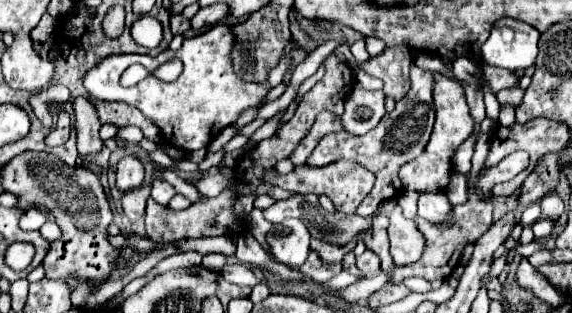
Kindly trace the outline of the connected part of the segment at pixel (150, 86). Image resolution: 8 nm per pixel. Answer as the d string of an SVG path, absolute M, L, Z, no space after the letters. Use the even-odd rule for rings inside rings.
M215 24L211 30L195 38L187 38L183 42L181 50L177 52L177 58L183 62L183 72L177 80L169 84L161 84L151 76L155 68L171 60L171 52L163 52L157 58L141 56L141 54L109 54L85 72L83 86L89 92L89 96L93 96L95 100L105 100L105 102L117 100L117 102L135 106L145 114L145 118L149 118L159 128L165 144L189 154L189 152L207 148L217 138L217 134L223 128L235 124L237 118L247 108L263 106L269 90L279 86L283 82L283 76L291 70L291 52L297 48L297 44L289 40L281 60L269 70L267 80L263 84L257 84L257 82L249 84L249 82L243 82L233 70L233 64L231 64L233 46L235 46L235 36L231 32L231 26ZM131 64L143 64L149 70L149 76L137 82L133 88L123 88L119 86L119 78Z

